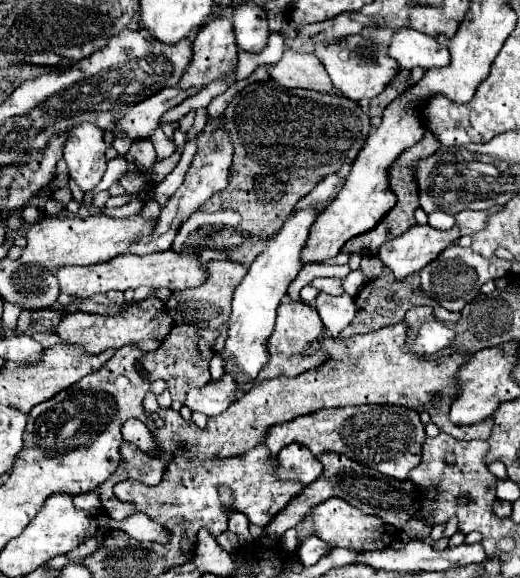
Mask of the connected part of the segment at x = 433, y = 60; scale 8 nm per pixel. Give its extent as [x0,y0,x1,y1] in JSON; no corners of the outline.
[388,28,450,70]

